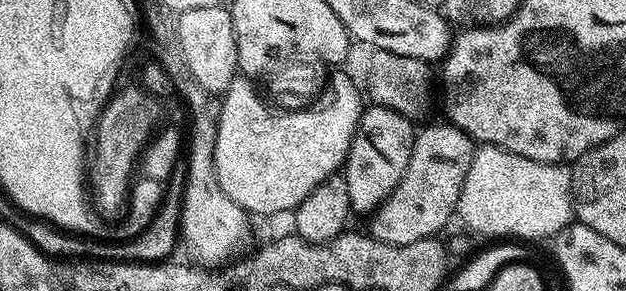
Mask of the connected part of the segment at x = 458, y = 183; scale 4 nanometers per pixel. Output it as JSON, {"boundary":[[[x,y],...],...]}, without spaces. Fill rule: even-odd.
{"boundary":[[[442,122],[442,124],[429,124],[425,129],[418,131],[413,138],[411,150],[411,162],[395,190],[387,197],[377,211],[368,217],[368,235],[374,236],[379,242],[391,242],[392,244],[406,244],[407,242],[419,242],[436,237],[449,224],[449,219],[454,219],[459,194],[463,190],[463,178],[467,178],[467,170],[471,170],[475,142],[463,130],[459,130],[454,124]]]}

